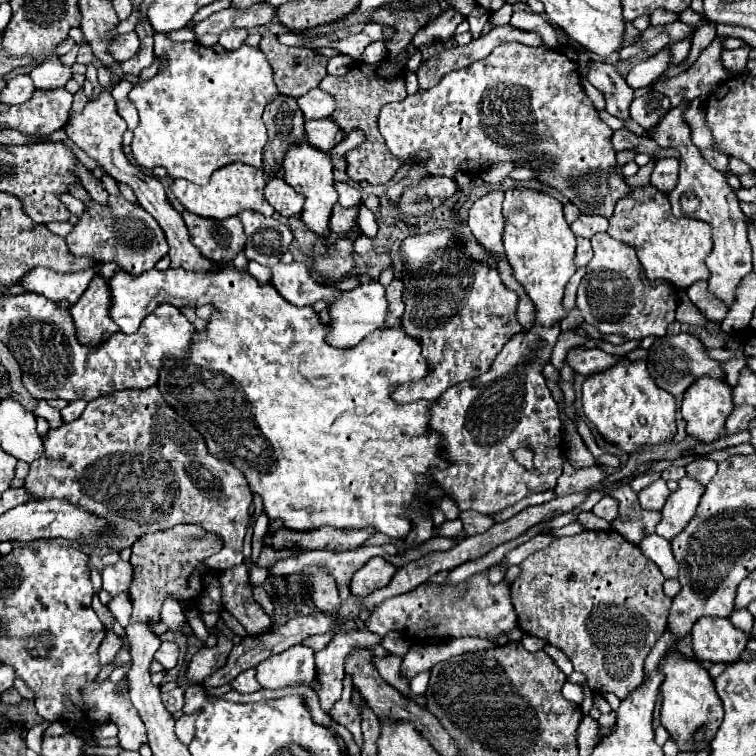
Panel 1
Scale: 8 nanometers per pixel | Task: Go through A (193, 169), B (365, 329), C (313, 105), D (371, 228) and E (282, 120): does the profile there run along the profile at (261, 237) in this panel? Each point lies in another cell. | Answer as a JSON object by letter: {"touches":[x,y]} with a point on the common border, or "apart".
{"A":"apart","B":"apart","C":"apart","D":"apart","E":"apart"}

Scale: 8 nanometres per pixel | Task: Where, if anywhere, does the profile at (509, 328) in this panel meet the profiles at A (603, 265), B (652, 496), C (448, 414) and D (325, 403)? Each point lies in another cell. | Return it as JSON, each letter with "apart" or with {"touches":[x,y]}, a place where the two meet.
{"A":"apart","B":"apart","C":{"touches":[485,371]},"D":{"touches":[415,381]}}

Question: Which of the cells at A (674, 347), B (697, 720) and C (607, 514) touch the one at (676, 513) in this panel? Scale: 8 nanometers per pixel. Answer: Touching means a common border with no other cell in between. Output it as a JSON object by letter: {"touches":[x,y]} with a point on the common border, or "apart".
{"A":"apart","B":"apart","C":"apart"}

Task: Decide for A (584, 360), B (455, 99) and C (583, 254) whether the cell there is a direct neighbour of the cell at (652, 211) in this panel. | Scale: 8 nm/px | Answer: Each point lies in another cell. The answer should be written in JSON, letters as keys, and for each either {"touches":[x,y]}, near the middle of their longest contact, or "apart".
{"A":"apart","B":{"touches":[619,199]},"C":"apart"}

